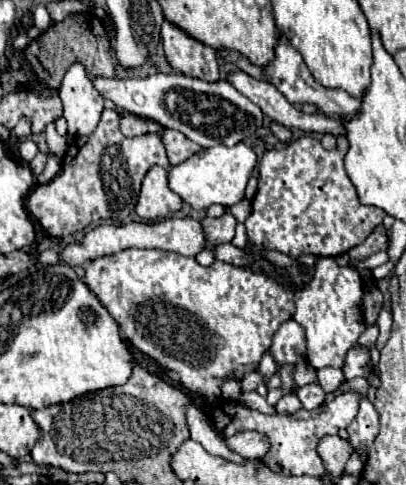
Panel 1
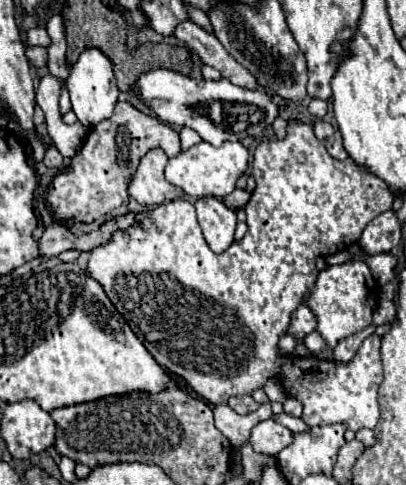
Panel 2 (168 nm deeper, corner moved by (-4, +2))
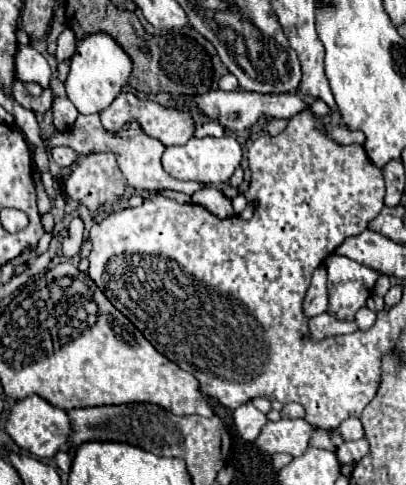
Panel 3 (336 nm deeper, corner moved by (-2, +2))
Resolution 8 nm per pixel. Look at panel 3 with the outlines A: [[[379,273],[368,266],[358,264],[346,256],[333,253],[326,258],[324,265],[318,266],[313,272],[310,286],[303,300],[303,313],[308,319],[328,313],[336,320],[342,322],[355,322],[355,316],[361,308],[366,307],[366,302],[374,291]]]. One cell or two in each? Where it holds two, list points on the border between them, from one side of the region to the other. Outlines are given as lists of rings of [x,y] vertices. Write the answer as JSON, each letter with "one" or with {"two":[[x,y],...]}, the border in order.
{"A":{"two":[[325,265],[327,270],[326,312]]}}

